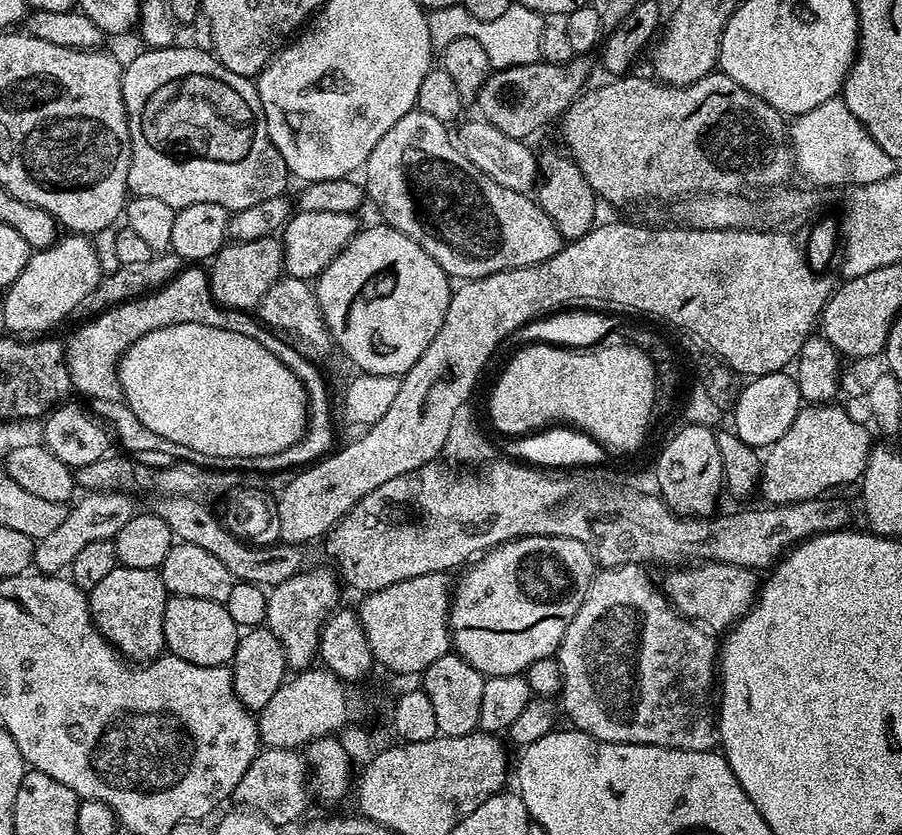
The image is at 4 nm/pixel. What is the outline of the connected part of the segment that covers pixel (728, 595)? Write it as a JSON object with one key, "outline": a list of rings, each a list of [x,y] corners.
{"outline":[[[705,560],[687,566],[676,566],[664,576],[662,591],[669,604],[693,624],[699,624],[716,634],[723,634],[747,614],[756,601],[757,573],[750,568],[726,562]]]}

